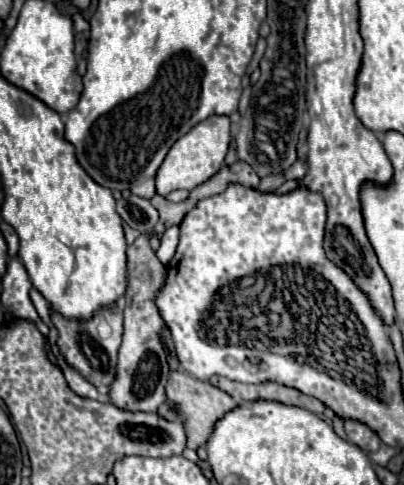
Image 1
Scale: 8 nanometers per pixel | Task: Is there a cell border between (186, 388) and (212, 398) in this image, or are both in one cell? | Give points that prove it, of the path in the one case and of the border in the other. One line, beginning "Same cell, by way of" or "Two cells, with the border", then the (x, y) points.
Same cell, by way of (208, 389)

